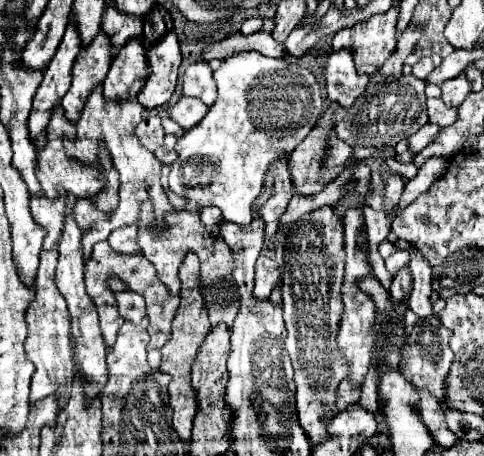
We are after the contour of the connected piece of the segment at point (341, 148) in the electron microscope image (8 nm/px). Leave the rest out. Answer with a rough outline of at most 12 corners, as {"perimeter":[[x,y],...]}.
{"perimeter":[[330,133],[328,143],[328,151],[326,169],[340,165],[352,155],[344,141],[336,139]]}

